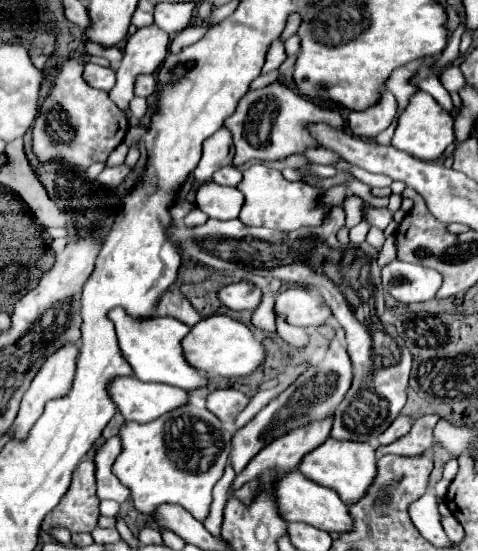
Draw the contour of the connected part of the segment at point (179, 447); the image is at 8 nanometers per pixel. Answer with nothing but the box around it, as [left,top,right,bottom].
[112,402,232,520]

